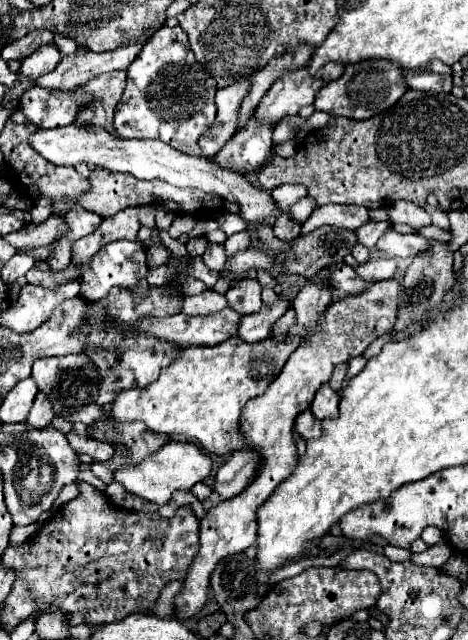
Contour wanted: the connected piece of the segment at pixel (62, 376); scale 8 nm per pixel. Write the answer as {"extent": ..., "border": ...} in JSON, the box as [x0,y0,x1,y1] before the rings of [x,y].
{"extent":[31,354,103,426],"border":[[[67,354],[67,356],[59,356],[59,358],[41,358],[33,364],[31,376],[33,376],[37,388],[53,404],[55,416],[59,416],[67,422],[83,422],[85,426],[91,426],[93,422],[97,422],[103,416],[103,408],[95,402],[99,396],[101,374],[87,354]]]}

